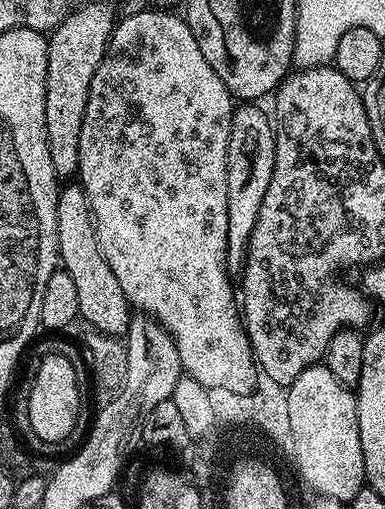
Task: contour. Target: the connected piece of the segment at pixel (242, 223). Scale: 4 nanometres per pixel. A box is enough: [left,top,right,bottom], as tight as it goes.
[226,102,276,277]

